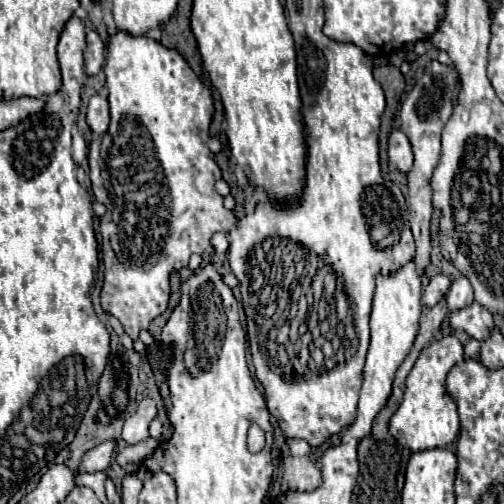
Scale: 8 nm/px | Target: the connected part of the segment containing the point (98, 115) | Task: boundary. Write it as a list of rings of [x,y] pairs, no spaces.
[[[97,93],[95,97],[91,97],[89,101],[89,109],[87,109],[87,123],[91,127],[93,133],[103,135],[109,127],[109,103],[105,93]]]

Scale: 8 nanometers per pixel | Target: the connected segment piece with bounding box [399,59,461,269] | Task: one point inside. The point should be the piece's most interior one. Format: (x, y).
(427, 108)

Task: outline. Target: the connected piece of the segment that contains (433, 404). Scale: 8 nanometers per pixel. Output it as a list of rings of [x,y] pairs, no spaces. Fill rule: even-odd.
[[[443,335],[431,341],[425,351],[421,351],[413,369],[405,381],[405,395],[399,409],[389,419],[389,433],[413,453],[427,451],[435,447],[447,447],[459,433],[459,415],[455,401],[445,393],[445,377],[453,365],[463,361],[463,345],[455,335]]]

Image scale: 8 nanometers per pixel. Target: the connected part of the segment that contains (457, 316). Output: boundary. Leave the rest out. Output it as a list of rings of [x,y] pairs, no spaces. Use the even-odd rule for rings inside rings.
[[[473,301],[469,307],[449,313],[443,325],[455,331],[465,331],[469,337],[475,337],[481,341],[491,333],[491,327],[495,323],[493,323],[493,315],[485,307],[481,307],[477,301]]]

